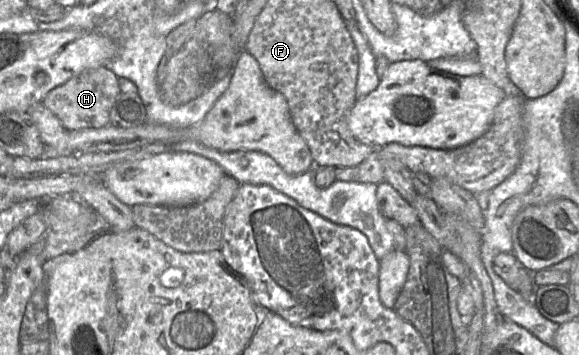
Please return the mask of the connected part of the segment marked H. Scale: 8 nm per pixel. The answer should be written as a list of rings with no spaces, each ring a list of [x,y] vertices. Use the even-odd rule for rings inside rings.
[[[103,66],[87,69],[52,89],[42,104],[58,117],[66,130],[101,128],[110,124],[110,111],[120,93],[118,77]]]

